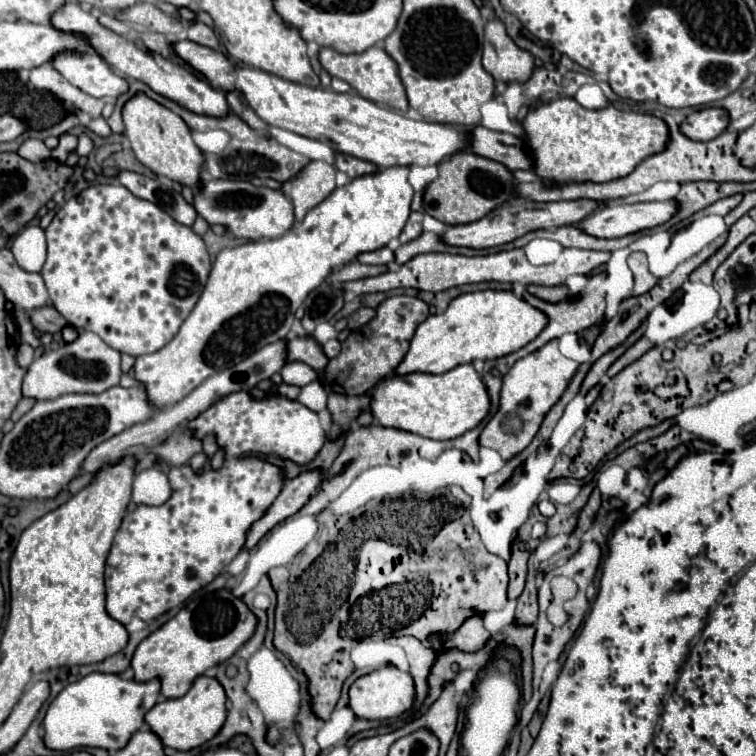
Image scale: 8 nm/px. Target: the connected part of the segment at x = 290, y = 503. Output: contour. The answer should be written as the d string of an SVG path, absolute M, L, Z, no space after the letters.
M310 469L310 471L300 473L294 479L288 479L282 493L276 497L272 507L266 511L266 515L250 527L244 549L252 549L274 525L298 513L310 501L312 493L322 481L324 481L324 475L320 469Z

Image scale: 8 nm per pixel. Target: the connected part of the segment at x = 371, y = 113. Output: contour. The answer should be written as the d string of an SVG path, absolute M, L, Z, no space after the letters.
M192 41L174 43L174 51L196 71L200 71L212 87L222 91L240 91L248 105L268 125L322 141L334 151L370 161L380 169L394 165L438 165L444 157L456 153L462 147L468 147L470 141L470 133L464 129L430 121L412 121L402 117L402 113L396 113L360 95L336 93L322 87L306 87L260 69L238 67L236 63L228 61L222 51L200 47Z

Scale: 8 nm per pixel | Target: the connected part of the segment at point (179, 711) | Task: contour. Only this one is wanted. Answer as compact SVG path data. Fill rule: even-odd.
M198 677L188 693L178 699L164 699L156 703L148 713L146 713L146 725L150 727L152 733L158 735L164 747L176 749L176 751L190 751L194 747L200 747L202 743L210 741L216 731L224 725L226 719L226 707L224 707L224 689L216 679L210 677Z

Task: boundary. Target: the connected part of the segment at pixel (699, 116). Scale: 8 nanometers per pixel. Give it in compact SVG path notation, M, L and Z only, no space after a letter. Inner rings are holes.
M708 107L708 109L690 113L680 123L680 131L692 141L710 141L710 139L718 137L728 127L728 123L730 123L730 119L724 109Z

